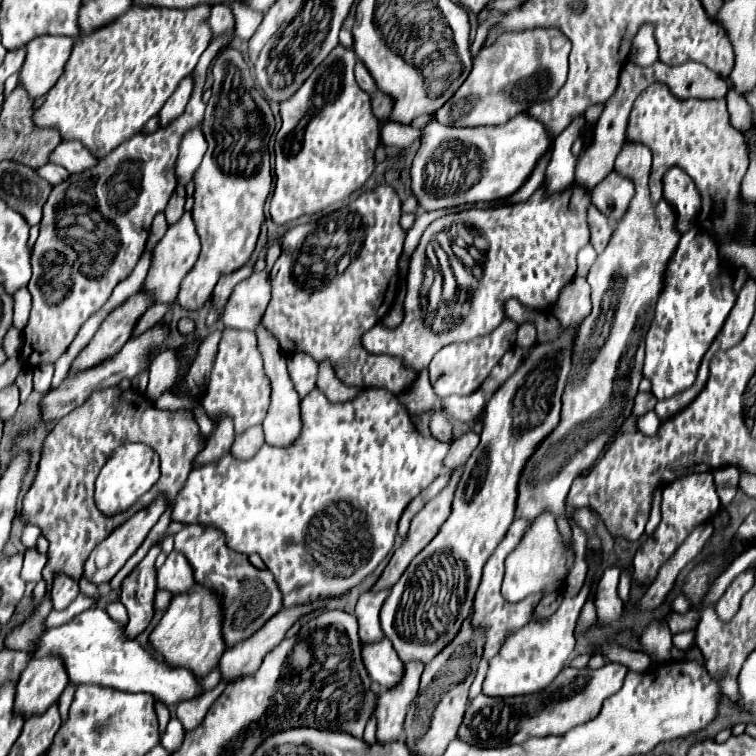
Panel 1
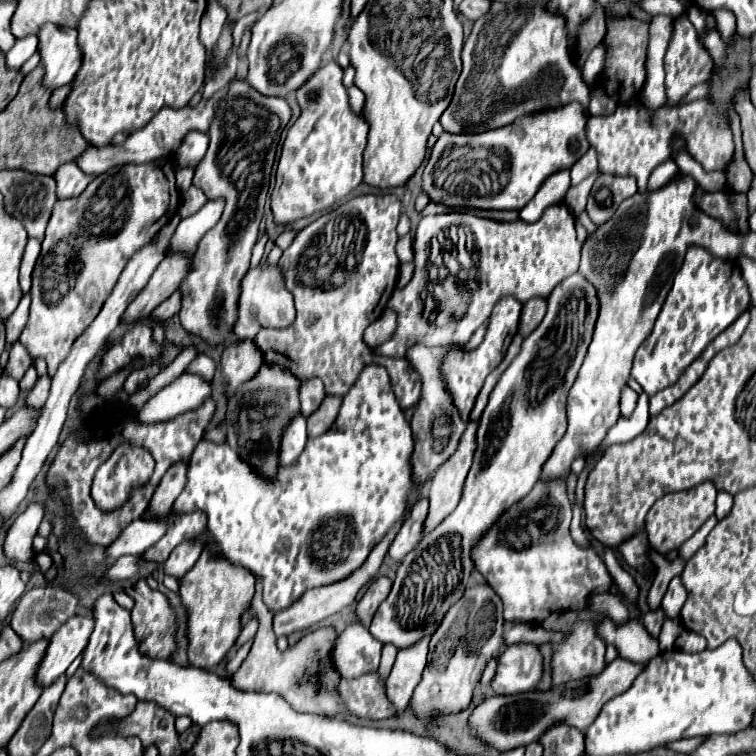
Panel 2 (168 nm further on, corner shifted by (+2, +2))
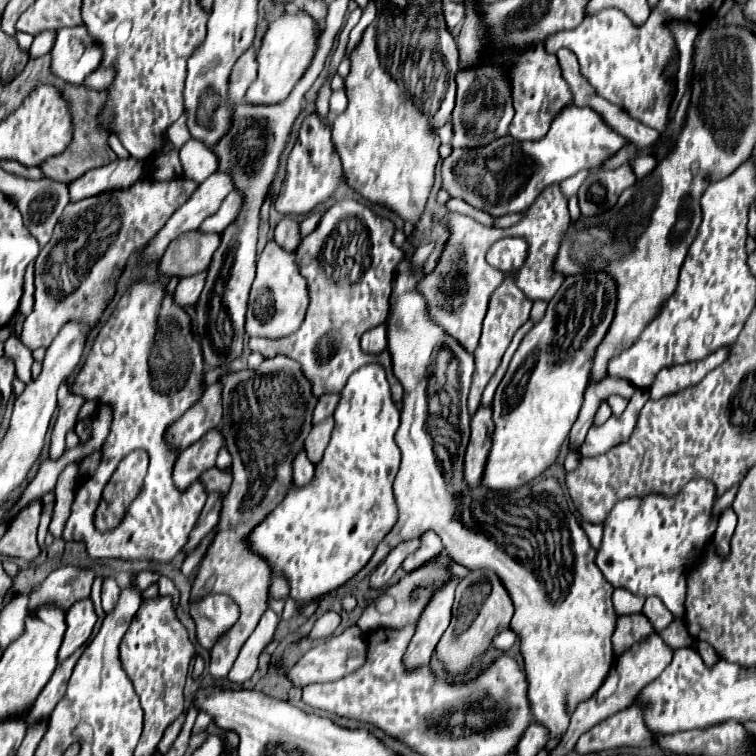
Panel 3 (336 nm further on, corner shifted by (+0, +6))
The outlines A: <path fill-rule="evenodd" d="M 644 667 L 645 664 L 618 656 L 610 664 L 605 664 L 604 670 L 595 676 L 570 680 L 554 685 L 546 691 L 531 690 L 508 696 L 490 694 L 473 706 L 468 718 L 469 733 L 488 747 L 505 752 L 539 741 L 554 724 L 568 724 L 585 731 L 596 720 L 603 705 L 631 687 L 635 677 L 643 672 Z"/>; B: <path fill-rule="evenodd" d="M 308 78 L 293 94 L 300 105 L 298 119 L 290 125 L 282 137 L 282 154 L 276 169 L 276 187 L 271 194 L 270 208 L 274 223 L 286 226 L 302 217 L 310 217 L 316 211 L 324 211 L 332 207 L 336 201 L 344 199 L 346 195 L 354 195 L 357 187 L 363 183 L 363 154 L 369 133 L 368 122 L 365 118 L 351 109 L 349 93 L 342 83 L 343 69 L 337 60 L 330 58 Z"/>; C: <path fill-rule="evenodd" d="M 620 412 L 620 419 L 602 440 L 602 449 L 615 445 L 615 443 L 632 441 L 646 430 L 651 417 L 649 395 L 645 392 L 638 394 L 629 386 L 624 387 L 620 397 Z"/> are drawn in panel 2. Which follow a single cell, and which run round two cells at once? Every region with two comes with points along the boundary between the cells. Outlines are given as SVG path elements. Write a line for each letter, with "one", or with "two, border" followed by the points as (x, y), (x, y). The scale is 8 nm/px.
A: one
B: one
C: two, border (639, 394), (631, 413), (627, 416), (621, 416)

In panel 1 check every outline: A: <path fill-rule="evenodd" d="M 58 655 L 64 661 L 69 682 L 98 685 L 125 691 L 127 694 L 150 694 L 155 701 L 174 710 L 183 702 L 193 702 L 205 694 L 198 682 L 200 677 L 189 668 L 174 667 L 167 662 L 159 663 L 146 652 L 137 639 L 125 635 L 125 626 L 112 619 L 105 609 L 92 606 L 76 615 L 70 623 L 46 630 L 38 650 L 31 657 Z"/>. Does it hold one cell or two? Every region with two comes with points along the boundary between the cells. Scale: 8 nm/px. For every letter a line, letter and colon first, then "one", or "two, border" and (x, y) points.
A: one

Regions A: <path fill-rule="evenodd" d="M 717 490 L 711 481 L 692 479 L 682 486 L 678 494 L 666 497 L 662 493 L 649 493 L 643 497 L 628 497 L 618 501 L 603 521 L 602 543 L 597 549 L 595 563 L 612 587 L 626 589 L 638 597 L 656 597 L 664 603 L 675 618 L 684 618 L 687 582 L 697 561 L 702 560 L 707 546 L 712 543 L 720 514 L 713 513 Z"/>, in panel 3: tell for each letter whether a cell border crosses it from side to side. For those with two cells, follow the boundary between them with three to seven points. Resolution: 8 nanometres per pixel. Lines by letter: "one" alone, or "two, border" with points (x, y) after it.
A: one

